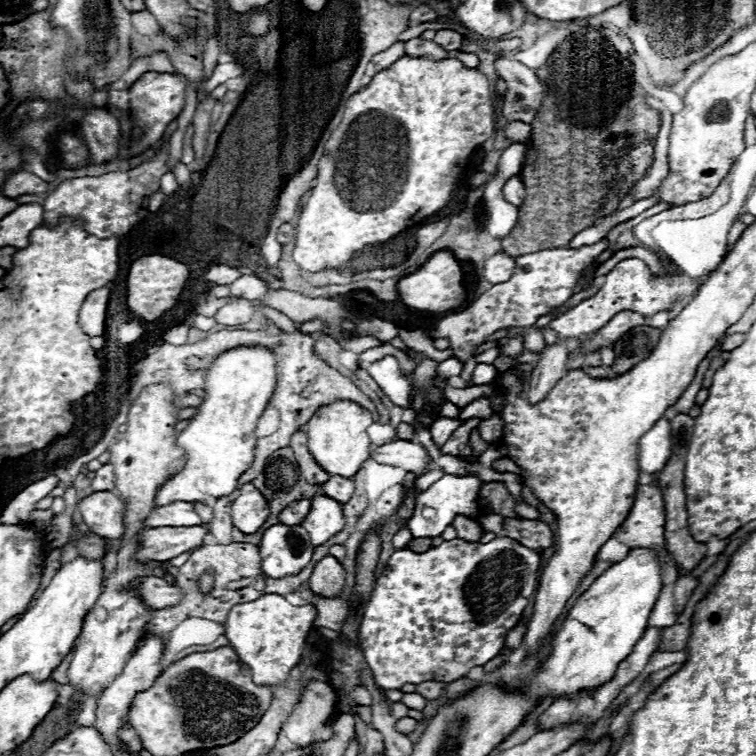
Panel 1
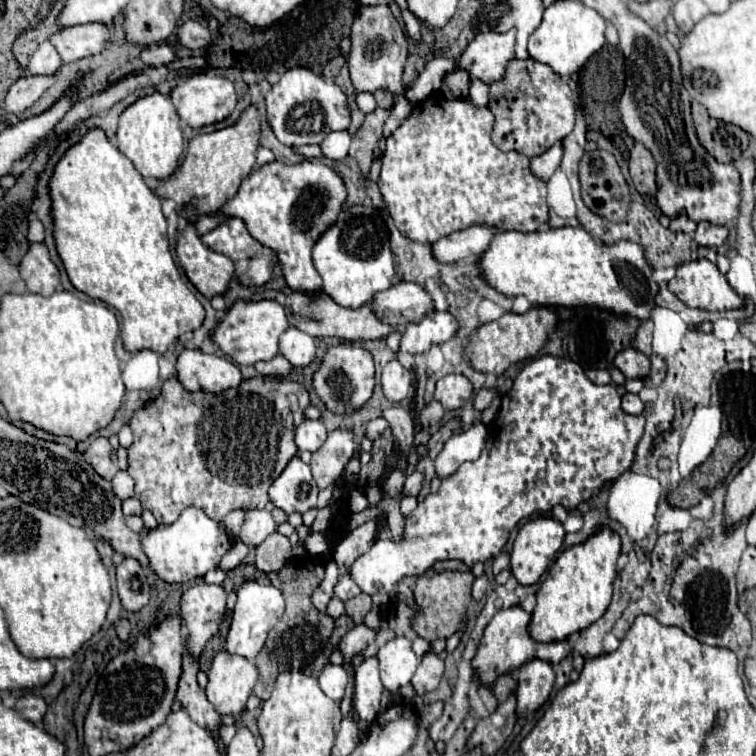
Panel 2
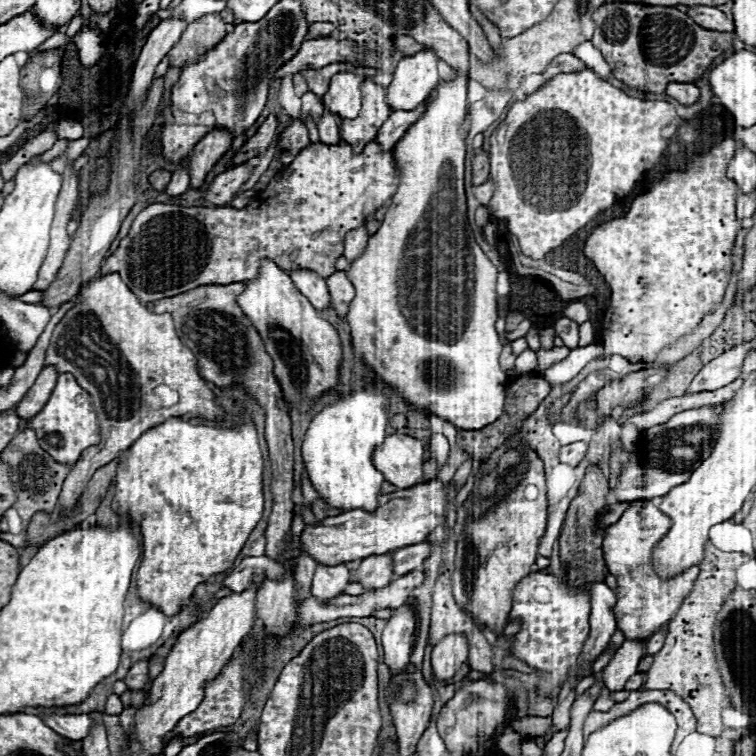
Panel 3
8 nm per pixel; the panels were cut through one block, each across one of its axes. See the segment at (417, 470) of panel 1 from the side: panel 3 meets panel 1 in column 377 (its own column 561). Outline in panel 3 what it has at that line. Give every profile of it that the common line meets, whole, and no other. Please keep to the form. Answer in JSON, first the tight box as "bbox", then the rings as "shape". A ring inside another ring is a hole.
{"bbox":[560,442,588,466],"shape":[[[574,442],[568,446],[560,448],[560,462],[566,462],[570,466],[578,466],[582,462],[582,458],[588,452],[588,444],[586,442]]]}

